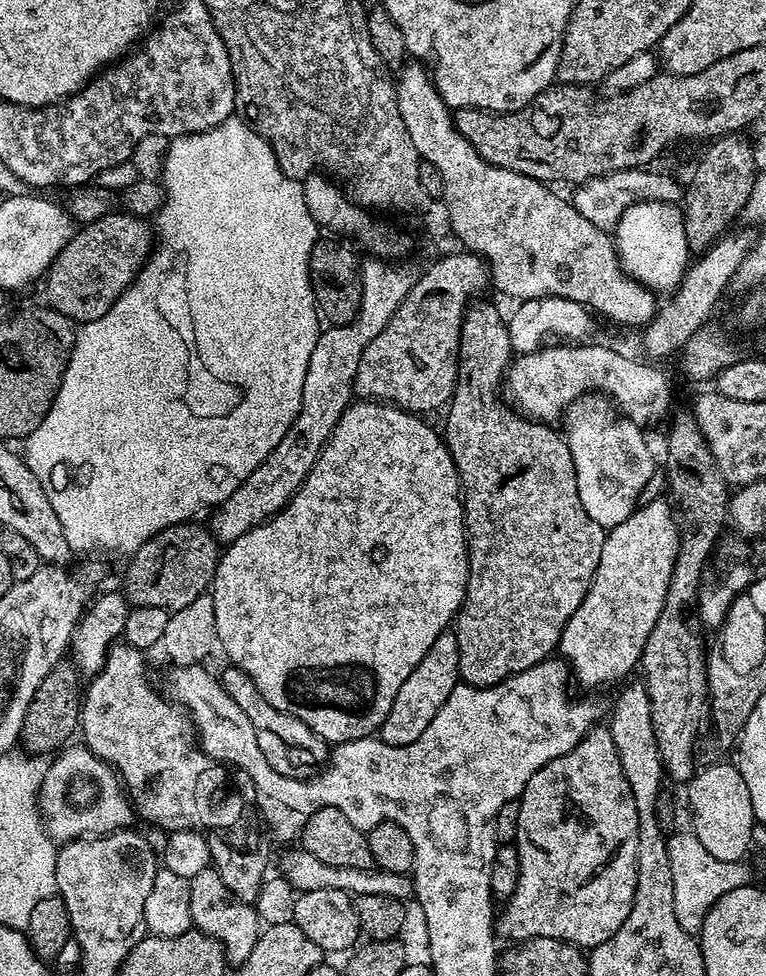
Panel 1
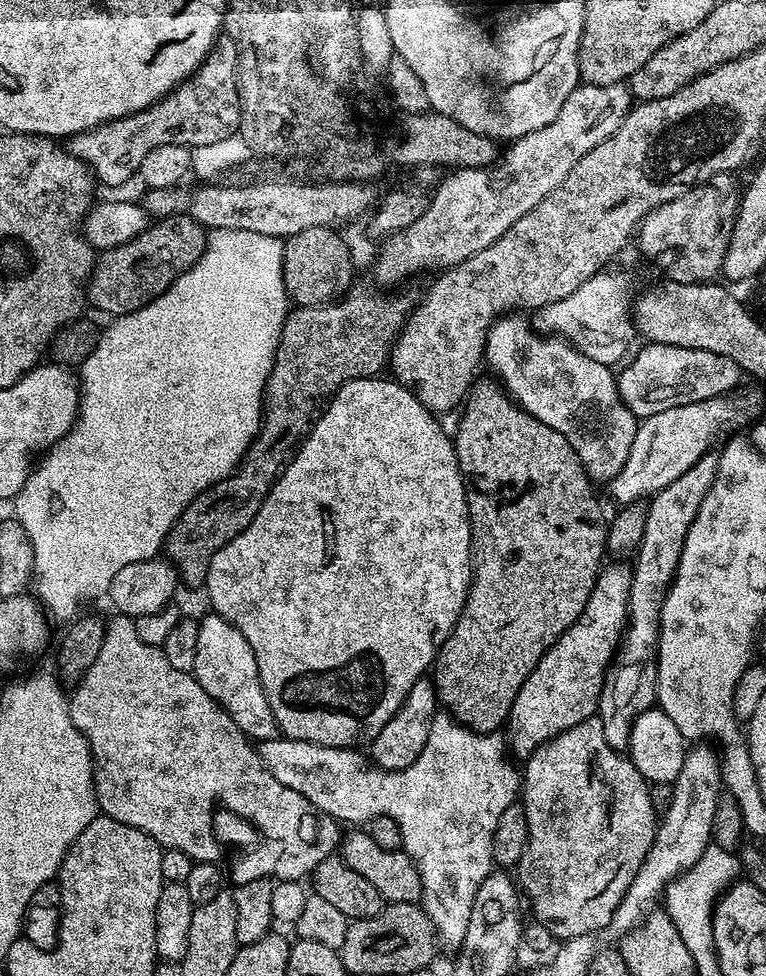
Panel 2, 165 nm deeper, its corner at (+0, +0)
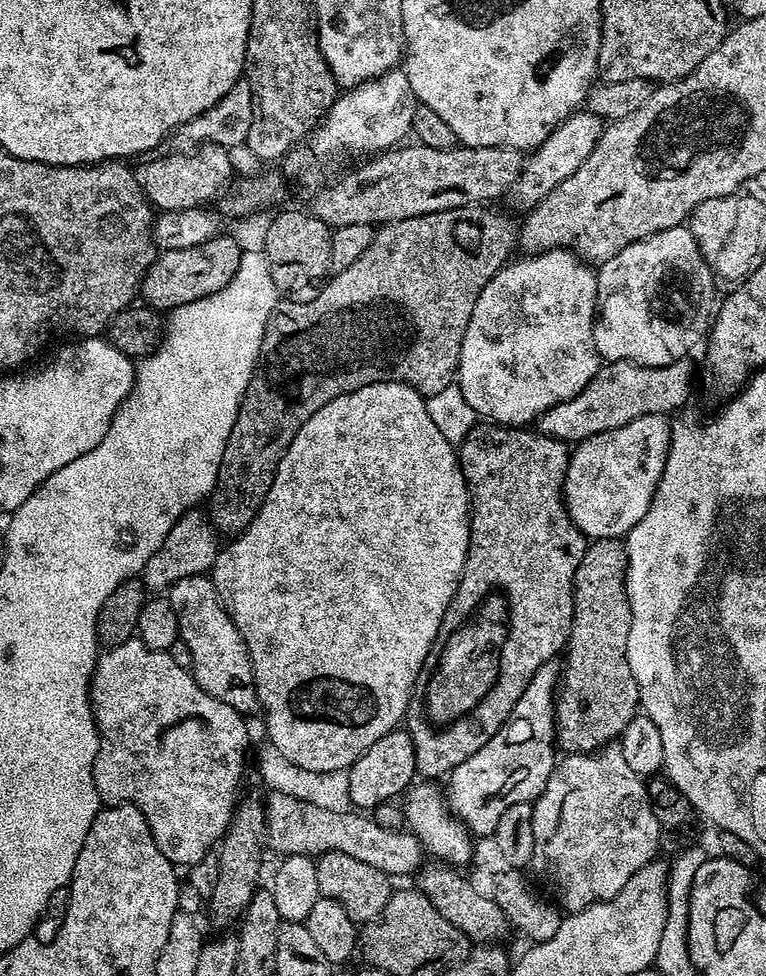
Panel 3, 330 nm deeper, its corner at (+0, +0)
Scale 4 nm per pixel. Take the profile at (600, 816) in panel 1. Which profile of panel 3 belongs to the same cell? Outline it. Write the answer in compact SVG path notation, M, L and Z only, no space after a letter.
M619 743L606 744L596 752L565 755L552 769L542 794L532 804L532 813L534 854L530 872L552 891L551 899L565 913L580 912L591 904L614 898L642 866L657 859L662 829L648 801L648 785L645 777L630 770Z

